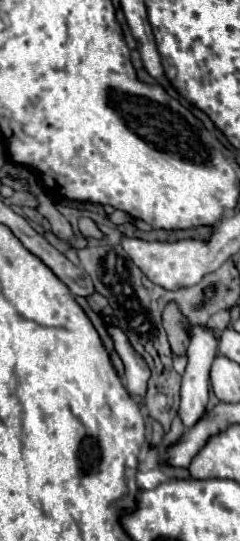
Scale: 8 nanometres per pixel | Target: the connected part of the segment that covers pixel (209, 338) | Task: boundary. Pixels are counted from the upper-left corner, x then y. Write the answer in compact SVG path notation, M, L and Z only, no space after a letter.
M190 326L188 366L182 374L180 408L178 416L186 428L192 428L206 412L208 406L208 374L216 356L216 336L204 326Z

